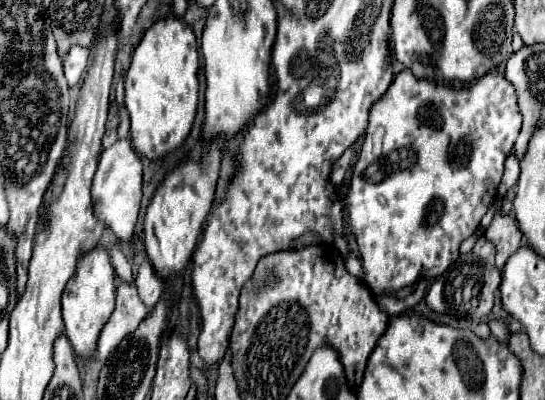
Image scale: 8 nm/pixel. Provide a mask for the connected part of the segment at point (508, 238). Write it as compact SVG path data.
M497 208L489 228L485 230L485 238L495 244L495 250L497 250L497 254L495 254L495 266L499 270L503 270L505 260L521 246L523 234L521 234L513 214L503 214Z

